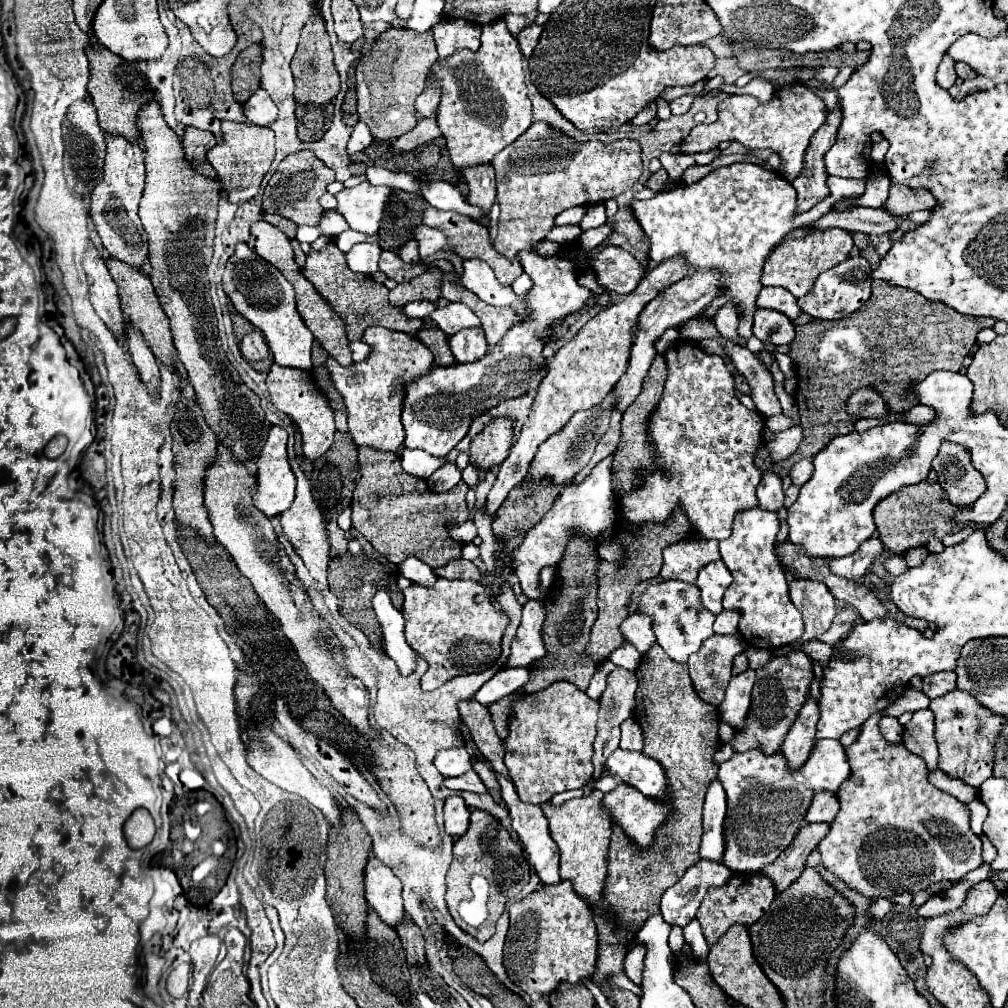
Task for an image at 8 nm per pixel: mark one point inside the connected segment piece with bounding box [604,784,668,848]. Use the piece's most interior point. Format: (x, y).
(640, 817)

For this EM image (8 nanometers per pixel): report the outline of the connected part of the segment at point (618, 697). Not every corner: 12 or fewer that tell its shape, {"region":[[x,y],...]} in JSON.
{"region":[[616,668],[600,698],[594,740],[598,780],[618,748],[620,724],[634,712],[638,680]]}

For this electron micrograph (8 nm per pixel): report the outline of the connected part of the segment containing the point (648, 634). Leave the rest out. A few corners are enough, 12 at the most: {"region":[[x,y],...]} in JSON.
{"region":[[632,612],[620,626],[626,642],[646,654],[656,642],[652,620]]}

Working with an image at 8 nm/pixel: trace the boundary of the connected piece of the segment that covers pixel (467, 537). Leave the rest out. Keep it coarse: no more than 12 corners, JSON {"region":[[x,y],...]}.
{"region":[[472,520],[452,524],[452,540],[462,544],[472,542],[477,536]]}

